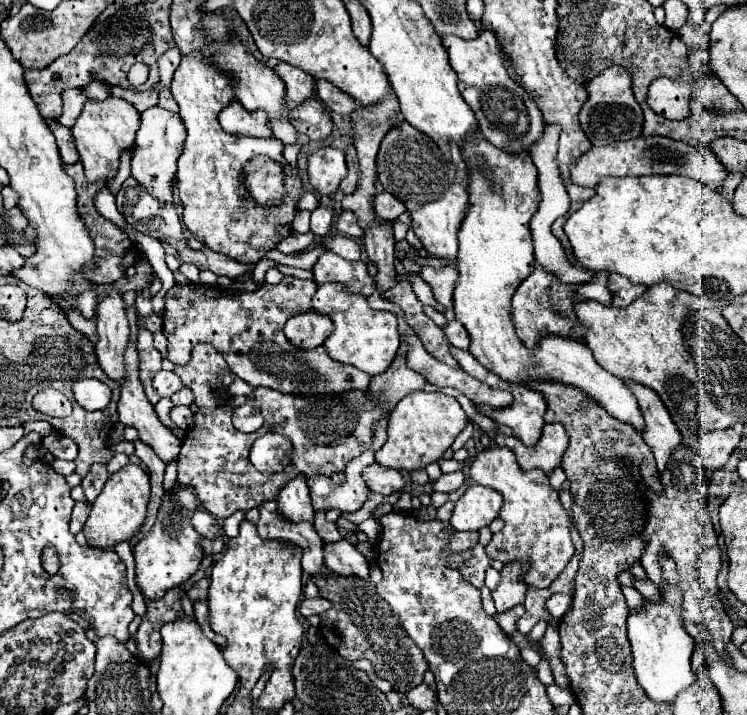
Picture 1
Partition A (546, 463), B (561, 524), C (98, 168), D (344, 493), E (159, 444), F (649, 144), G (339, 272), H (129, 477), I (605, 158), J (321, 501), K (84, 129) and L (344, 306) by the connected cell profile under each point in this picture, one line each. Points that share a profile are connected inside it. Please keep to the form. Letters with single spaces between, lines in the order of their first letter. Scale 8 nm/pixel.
A
B
C K
D J
E
F I
G
H
L

